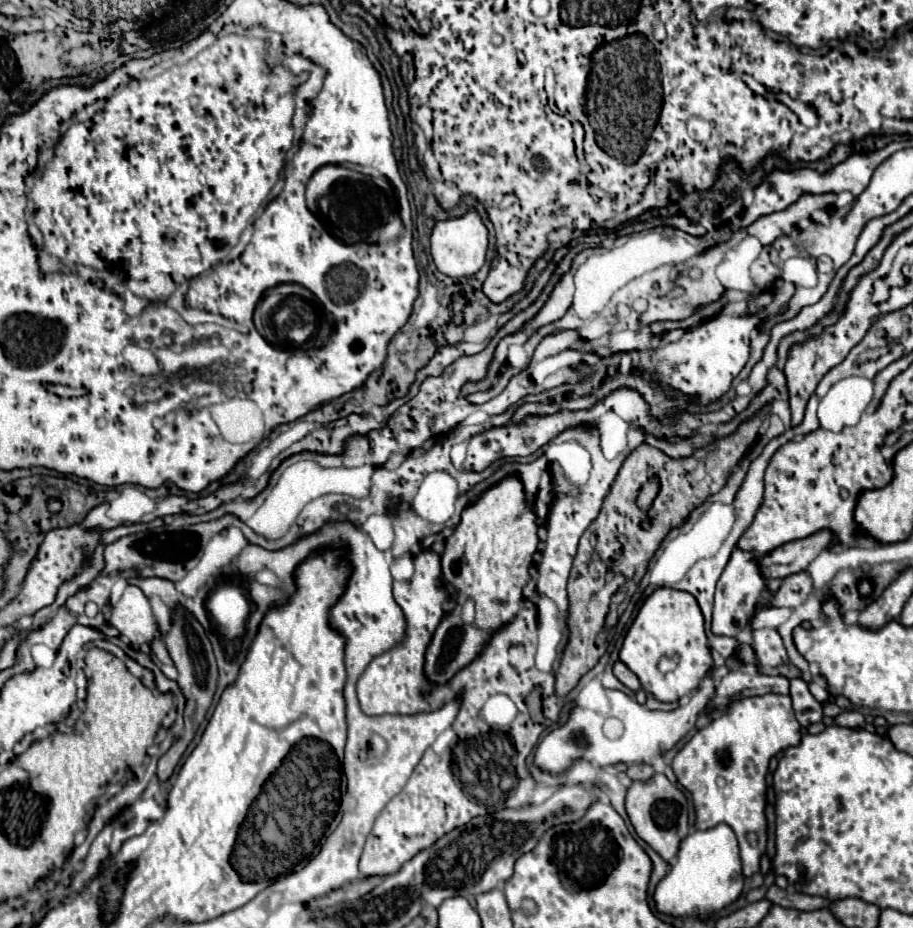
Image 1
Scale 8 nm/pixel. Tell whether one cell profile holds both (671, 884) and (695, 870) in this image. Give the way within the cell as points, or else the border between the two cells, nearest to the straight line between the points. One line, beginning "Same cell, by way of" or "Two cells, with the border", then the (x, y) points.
Same cell, by way of (683, 876)

